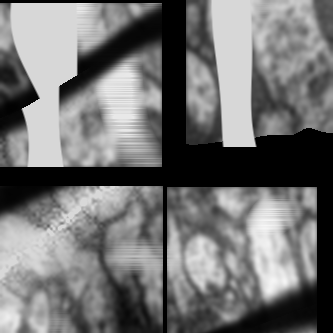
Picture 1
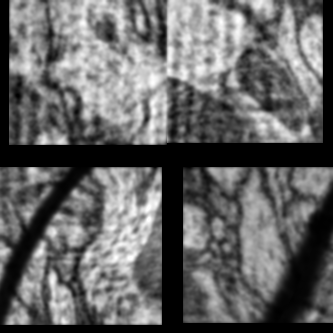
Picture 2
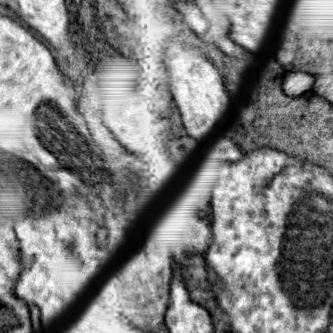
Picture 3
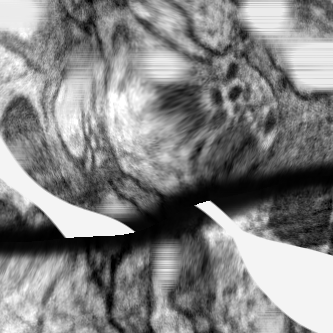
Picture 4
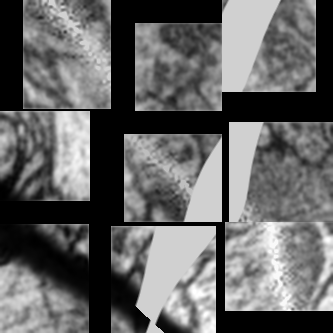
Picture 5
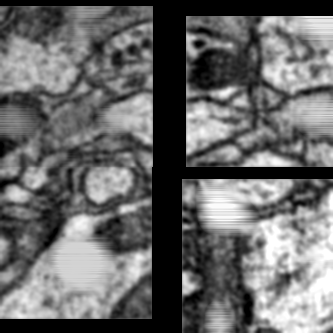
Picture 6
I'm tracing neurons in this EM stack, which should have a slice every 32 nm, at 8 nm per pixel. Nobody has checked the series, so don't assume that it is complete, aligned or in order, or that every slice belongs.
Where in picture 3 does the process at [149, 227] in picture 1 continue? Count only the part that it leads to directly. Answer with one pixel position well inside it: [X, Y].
[200, 282]

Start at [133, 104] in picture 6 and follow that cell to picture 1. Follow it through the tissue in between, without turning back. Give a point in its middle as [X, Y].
[277, 270]

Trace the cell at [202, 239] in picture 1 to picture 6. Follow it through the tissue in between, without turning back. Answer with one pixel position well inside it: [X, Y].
[107, 177]

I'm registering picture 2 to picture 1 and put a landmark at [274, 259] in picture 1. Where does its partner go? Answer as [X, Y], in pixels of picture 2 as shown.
[259, 224]

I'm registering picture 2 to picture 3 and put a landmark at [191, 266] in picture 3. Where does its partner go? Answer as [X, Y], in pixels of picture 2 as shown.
[66, 258]

